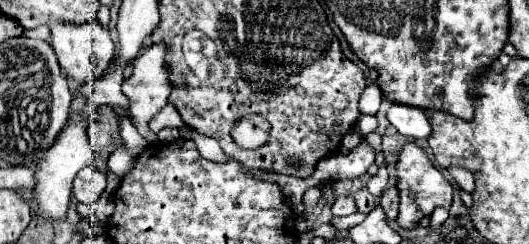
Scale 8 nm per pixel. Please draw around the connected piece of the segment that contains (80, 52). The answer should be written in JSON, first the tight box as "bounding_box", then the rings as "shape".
{"bounding_box":[50,23,116,87],"shape":[[[58,23],[58,25],[52,25],[50,45],[56,53],[56,59],[64,71],[64,75],[72,77],[80,87],[104,77],[110,69],[114,55],[116,55],[116,45],[110,39],[108,29],[104,29],[100,23],[86,23],[86,25]]]}

